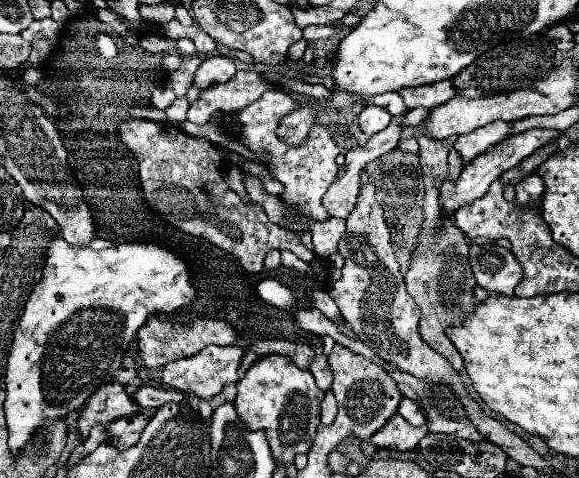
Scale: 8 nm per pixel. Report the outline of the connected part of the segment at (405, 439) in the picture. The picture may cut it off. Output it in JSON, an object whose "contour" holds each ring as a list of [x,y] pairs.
{"contour":[[[395,413],[395,417],[391,417],[391,421],[387,421],[387,425],[383,425],[383,429],[379,429],[377,433],[373,433],[369,437],[369,443],[377,445],[379,449],[411,451],[419,445],[419,441],[427,433],[429,433],[427,425],[413,427],[407,421],[403,421],[403,417],[399,417],[399,413]]]}

